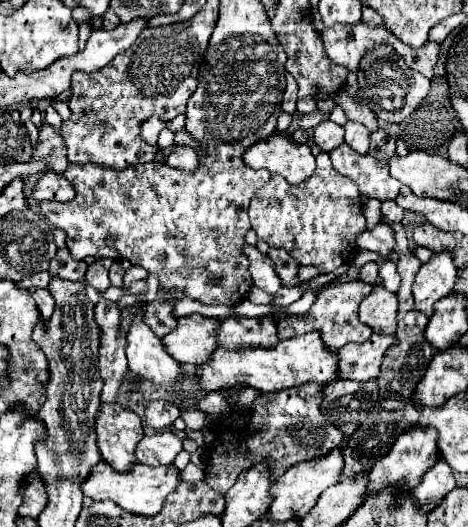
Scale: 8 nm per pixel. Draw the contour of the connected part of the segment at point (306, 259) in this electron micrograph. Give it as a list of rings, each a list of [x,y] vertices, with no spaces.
[[[320,153],[314,175],[300,187],[292,187],[280,175],[272,175],[248,207],[252,229],[270,247],[286,249],[300,265],[314,265],[324,273],[336,271],[354,257],[354,241],[366,229],[360,191],[352,179],[334,171],[328,153]]]

